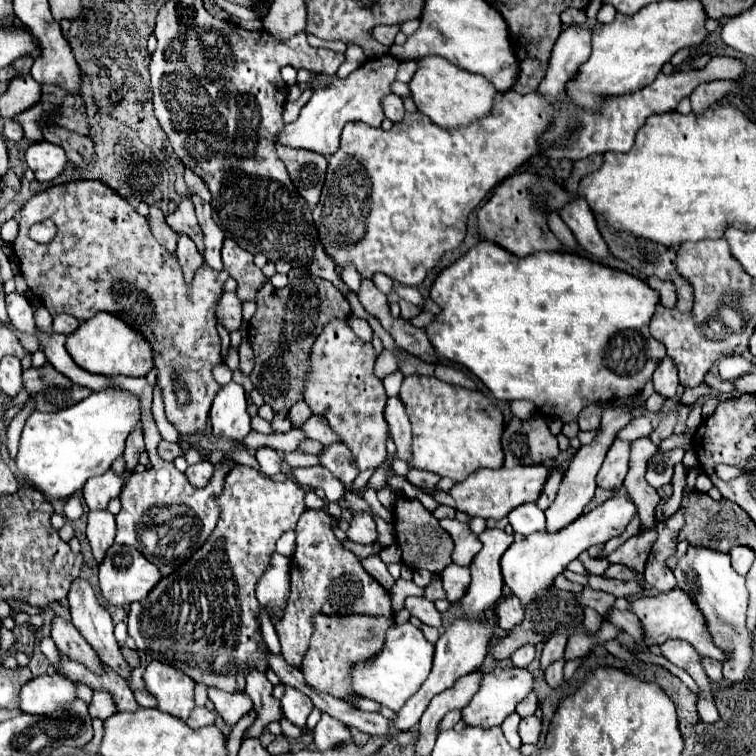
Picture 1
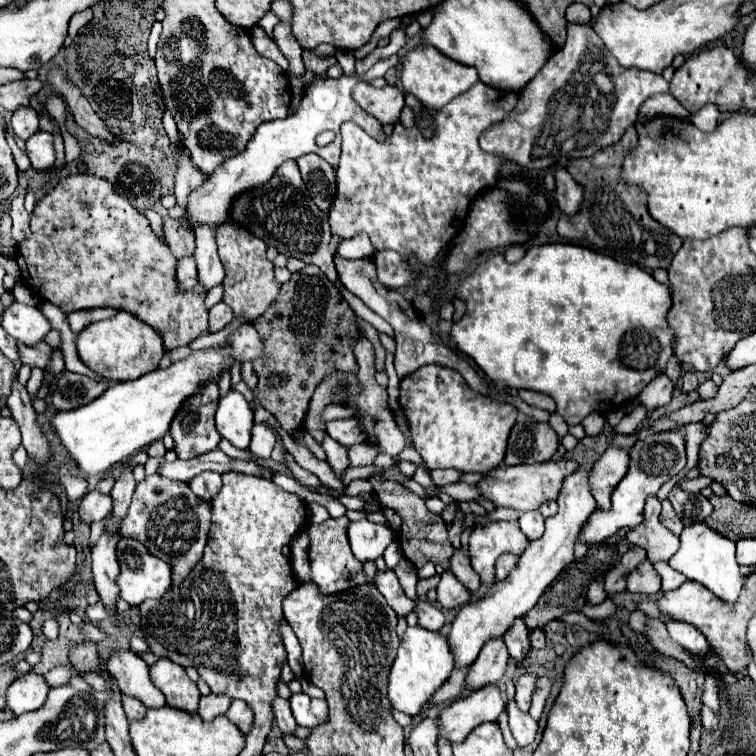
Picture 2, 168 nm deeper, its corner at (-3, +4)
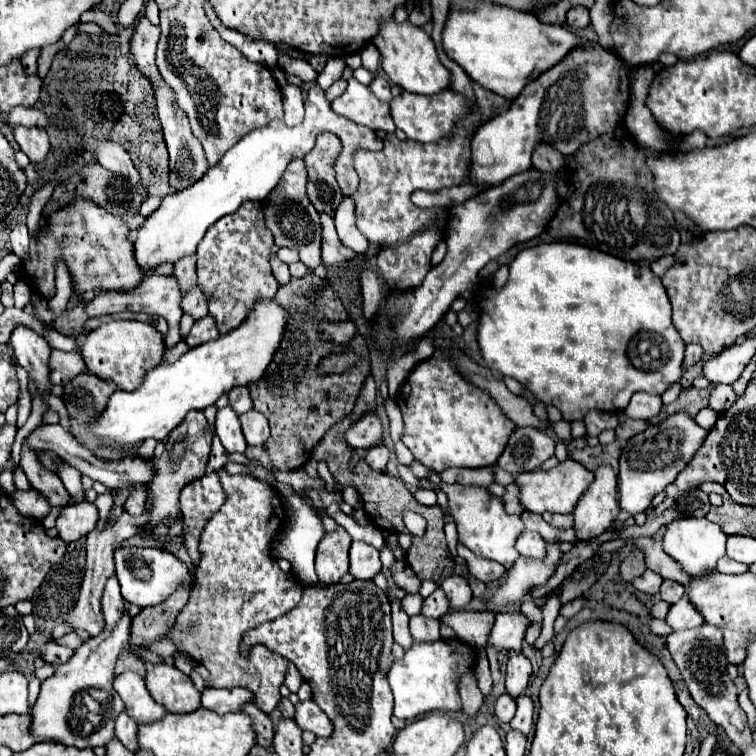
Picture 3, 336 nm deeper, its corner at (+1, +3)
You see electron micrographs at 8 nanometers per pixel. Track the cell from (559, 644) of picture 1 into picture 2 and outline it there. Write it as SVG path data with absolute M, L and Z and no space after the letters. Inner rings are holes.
M526 673L516 681L516 705L520 711L530 709L530 699L532 699L534 689L536 689L536 675Z

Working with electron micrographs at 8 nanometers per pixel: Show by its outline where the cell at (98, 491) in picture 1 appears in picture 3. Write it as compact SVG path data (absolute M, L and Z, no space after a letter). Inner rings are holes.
M84 500L84 502L62 508L62 512L56 520L56 528L64 542L74 542L74 540L86 536L96 526L96 522L98 522L96 504Z

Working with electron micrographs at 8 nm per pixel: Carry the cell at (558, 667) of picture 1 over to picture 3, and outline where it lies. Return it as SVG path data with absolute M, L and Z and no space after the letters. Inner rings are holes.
M528 694L518 696L516 702L518 702L518 710L516 710L516 716L512 718L510 726L520 730L522 734L528 734L532 728L532 718L534 718L534 702Z

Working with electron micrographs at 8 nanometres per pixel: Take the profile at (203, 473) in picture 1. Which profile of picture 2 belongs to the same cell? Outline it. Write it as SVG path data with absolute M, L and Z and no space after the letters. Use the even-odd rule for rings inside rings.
M204 471L190 481L192 493L196 493L196 497L204 501L212 501L212 497L216 497L216 493L220 491L220 485L222 485L220 473L214 471Z

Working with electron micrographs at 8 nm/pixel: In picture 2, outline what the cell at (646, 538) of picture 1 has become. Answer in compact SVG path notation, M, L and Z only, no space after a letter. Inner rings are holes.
M644 561L636 569L636 573L630 573L628 591L630 593L642 593L642 595L660 593L660 575L656 573L656 569L648 561Z

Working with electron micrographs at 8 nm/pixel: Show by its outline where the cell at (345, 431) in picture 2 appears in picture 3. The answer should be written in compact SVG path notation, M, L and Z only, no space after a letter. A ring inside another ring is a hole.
M374 412L364 414L358 422L354 422L346 432L344 440L352 448L372 448L382 440L382 424Z

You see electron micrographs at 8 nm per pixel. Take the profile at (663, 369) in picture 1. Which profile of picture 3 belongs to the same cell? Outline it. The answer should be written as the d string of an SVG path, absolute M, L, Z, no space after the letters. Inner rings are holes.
M636 392L630 400L630 404L624 408L624 414L628 418L638 418L638 420L650 420L654 416L658 416L662 408L662 398L660 396L652 396L646 392Z

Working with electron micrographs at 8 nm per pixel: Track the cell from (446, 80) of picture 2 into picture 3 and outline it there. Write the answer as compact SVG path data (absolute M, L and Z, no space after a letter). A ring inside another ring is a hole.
M390 20L390 22L384 22L384 26L380 28L380 34L372 42L382 54L382 68L388 74L388 78L400 88L404 88L406 92L430 96L448 88L450 70L440 62L432 38L422 28L412 26L410 22L396 24L394 20Z

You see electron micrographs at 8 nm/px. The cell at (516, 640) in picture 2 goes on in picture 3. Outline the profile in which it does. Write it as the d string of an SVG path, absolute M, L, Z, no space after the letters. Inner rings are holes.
M510 650L508 664L506 664L506 692L514 694L514 698L524 694L528 680L530 680L530 674L532 674L532 664L524 656L524 652Z

